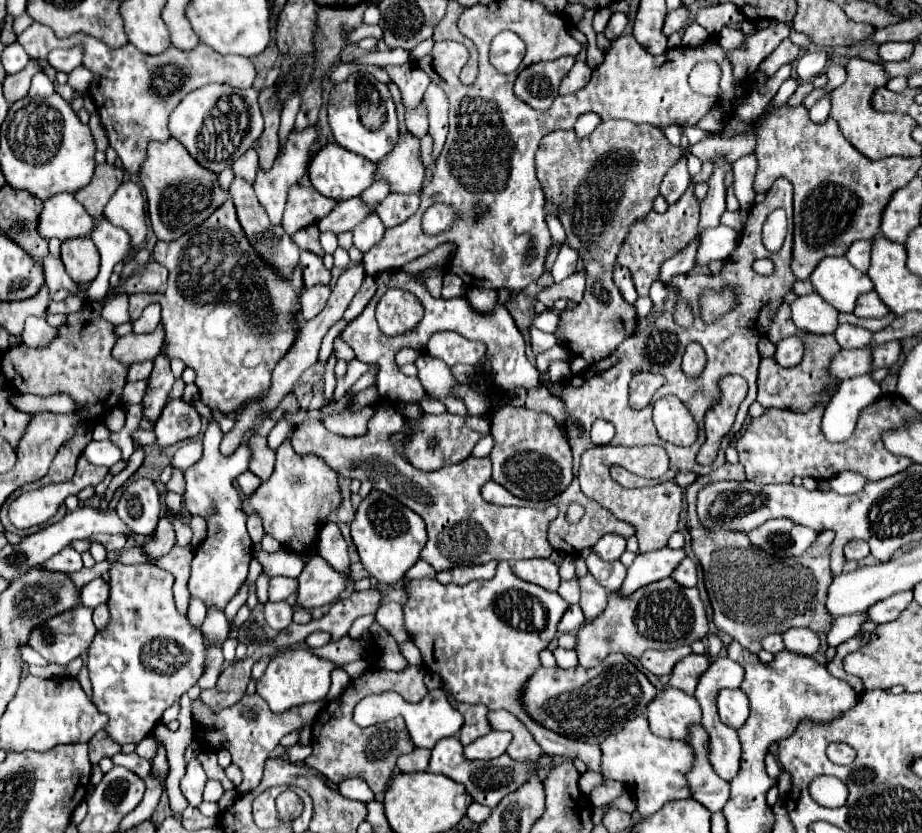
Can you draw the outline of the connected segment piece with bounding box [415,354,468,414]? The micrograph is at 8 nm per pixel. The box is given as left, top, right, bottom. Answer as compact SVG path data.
M420 354L415 365L418 369L418 378L430 396L442 400L452 414L468 414L460 400L448 396L448 392L456 384L456 380L452 378L450 368L446 364L442 364L442 360L436 360L430 354Z

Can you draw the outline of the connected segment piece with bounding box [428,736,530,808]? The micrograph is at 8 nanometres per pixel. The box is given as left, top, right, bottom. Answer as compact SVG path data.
M454 736L454 738L444 738L442 742L438 742L432 748L432 758L430 758L428 770L432 774L442 774L442 776L452 778L454 782L464 784L466 792L470 792L470 796L474 796L474 802L480 802L480 804L486 804L486 806L494 808L494 804L498 804L506 794L514 792L520 784L526 782L526 772L530 768L526 768L526 764L522 764L522 762L512 760L508 754L502 754L502 756L494 758L492 762L466 760L466 756L462 752L462 744Z

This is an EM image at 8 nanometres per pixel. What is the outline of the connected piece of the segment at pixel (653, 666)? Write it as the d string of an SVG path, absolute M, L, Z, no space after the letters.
M680 646L680 648L672 648L672 650L646 650L642 656L640 656L640 664L650 670L652 674L656 676L662 676L662 674L670 674L670 670L674 668L674 664L688 656L692 652L690 646Z

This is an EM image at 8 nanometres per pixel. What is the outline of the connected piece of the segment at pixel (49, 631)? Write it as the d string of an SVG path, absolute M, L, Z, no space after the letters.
M78 604L78 608L50 618L42 624L42 628L30 632L30 648L34 648L40 656L44 656L50 664L66 666L68 662L72 662L74 658L82 656L88 650L94 634L96 634L96 626L92 622L92 608Z

